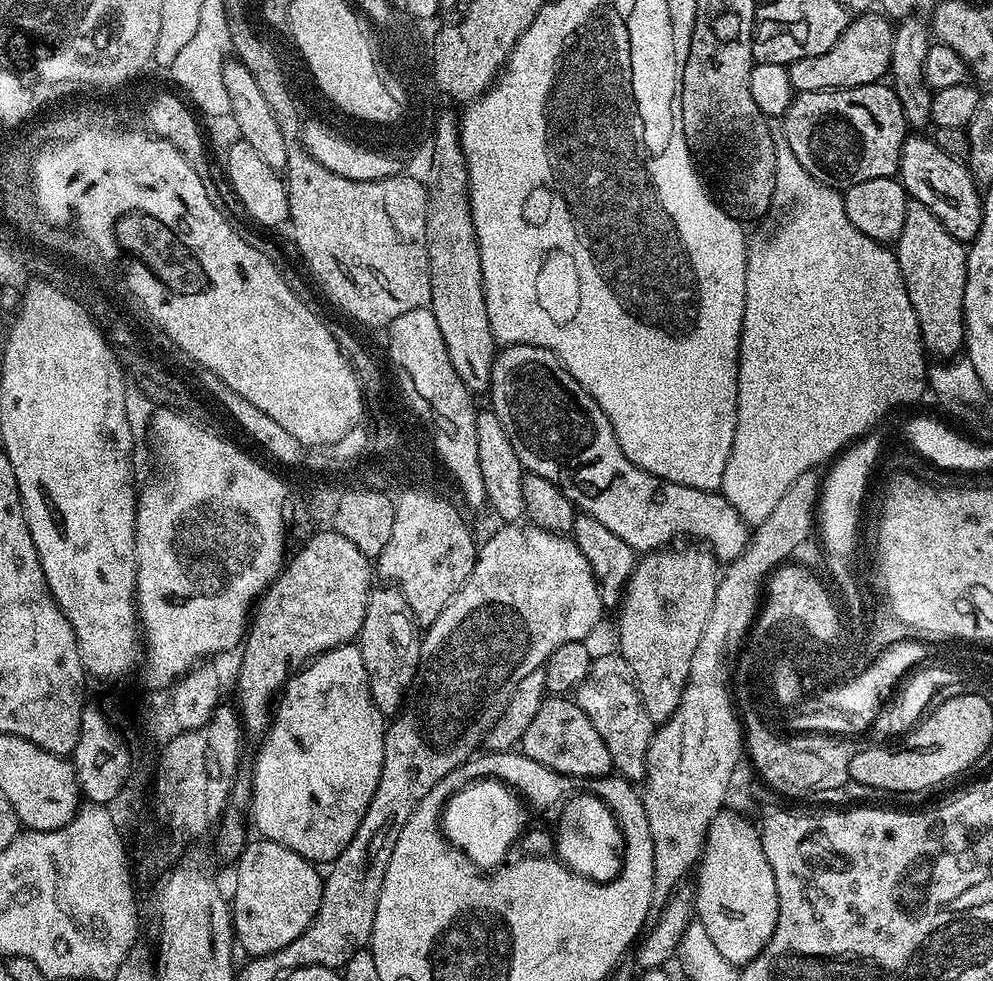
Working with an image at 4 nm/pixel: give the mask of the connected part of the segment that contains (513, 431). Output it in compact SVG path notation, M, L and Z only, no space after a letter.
M525 344L507 345L507 347L497 355L496 363L492 366L492 379L490 381L490 397L491 396L491 411L495 412L497 418L499 418L505 428L507 428L508 435L519 441L521 445L524 443L525 446L528 447L529 454L536 459L530 462L527 461L527 471L531 473L531 475L548 479L554 486L560 488L581 513L598 518L598 522L602 522L602 526L606 526L606 528L614 534L618 534L618 538L622 538L622 542L626 542L636 553L647 554L657 550L667 549L673 542L679 541L676 540L679 536L693 536L693 538L696 539L693 541L703 542L710 549L712 555L716 557L717 561L720 562L736 560L748 548L750 543L750 525L748 521L740 516L734 506L730 506L730 502L719 491L706 488L691 488L689 484L683 482L663 480L659 474L646 472L641 465L630 462L630 458L624 453L622 446L618 442L616 431L612 425L612 419L604 413L602 406L598 406L598 402L574 378L574 374L570 374L568 367L550 350L539 348L538 346L526 346Z

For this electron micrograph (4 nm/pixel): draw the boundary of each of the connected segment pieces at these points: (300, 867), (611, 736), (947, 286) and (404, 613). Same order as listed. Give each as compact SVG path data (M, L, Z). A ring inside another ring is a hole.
M255 839L245 843L239 860L235 861L236 893L230 896L234 940L248 951L249 957L274 954L290 946L290 942L294 942L294 938L298 938L298 934L302 934L318 914L324 889L321 869L312 861L273 840Z
M619 654L604 656L595 661L587 680L575 691L574 699L580 709L594 722L594 730L602 734L602 742L610 750L610 756L619 775L625 780L640 782L648 770L648 751L654 735L654 725L642 702L640 688L632 675L632 668Z
M909 199L906 222L894 241L896 261L920 323L925 349L936 358L956 358L966 344L964 291L968 277L965 245L922 202Z
M395 586L384 587L388 588L377 587L372 595L368 597L366 618L358 637L358 647L368 667L368 678L372 681L374 702L380 707L380 711L384 713L385 717L392 718L405 707L406 692L404 696L404 688L411 689L415 685L420 671L422 624L421 621L417 620L410 602L406 602L406 598L399 588Z

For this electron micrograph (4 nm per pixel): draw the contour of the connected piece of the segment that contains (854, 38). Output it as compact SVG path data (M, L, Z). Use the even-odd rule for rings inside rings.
M867 12L849 21L846 30L839 36L838 42L826 54L802 58L787 65L793 91L825 92L833 88L857 88L859 85L879 83L891 69L894 28L891 21L876 12Z

